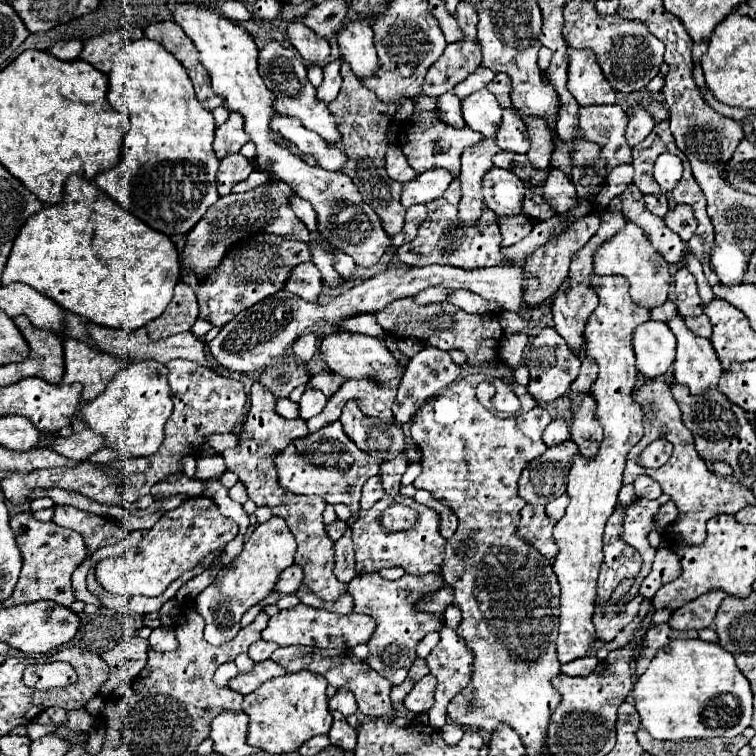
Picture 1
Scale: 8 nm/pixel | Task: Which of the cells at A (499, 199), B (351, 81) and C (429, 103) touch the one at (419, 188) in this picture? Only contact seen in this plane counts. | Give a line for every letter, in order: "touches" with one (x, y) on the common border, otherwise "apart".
A: apart
B: touches (400, 198)
C: touches (439, 167)

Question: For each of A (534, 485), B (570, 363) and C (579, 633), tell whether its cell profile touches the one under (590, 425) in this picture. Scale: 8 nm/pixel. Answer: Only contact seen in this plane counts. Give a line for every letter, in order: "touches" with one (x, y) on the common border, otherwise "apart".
A: touches (575, 445)
B: touches (578, 371)
C: touches (594, 407)

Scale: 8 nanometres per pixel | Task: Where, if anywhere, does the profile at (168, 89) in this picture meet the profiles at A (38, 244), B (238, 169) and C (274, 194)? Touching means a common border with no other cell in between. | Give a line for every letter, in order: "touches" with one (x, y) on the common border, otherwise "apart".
A: touches (127, 211)
B: touches (216, 179)
C: touches (202, 215)

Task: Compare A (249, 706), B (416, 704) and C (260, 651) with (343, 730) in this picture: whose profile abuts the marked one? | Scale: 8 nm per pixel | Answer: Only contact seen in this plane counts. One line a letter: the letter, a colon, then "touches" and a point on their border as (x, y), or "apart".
A: touches (332, 722)
B: apart
C: apart

